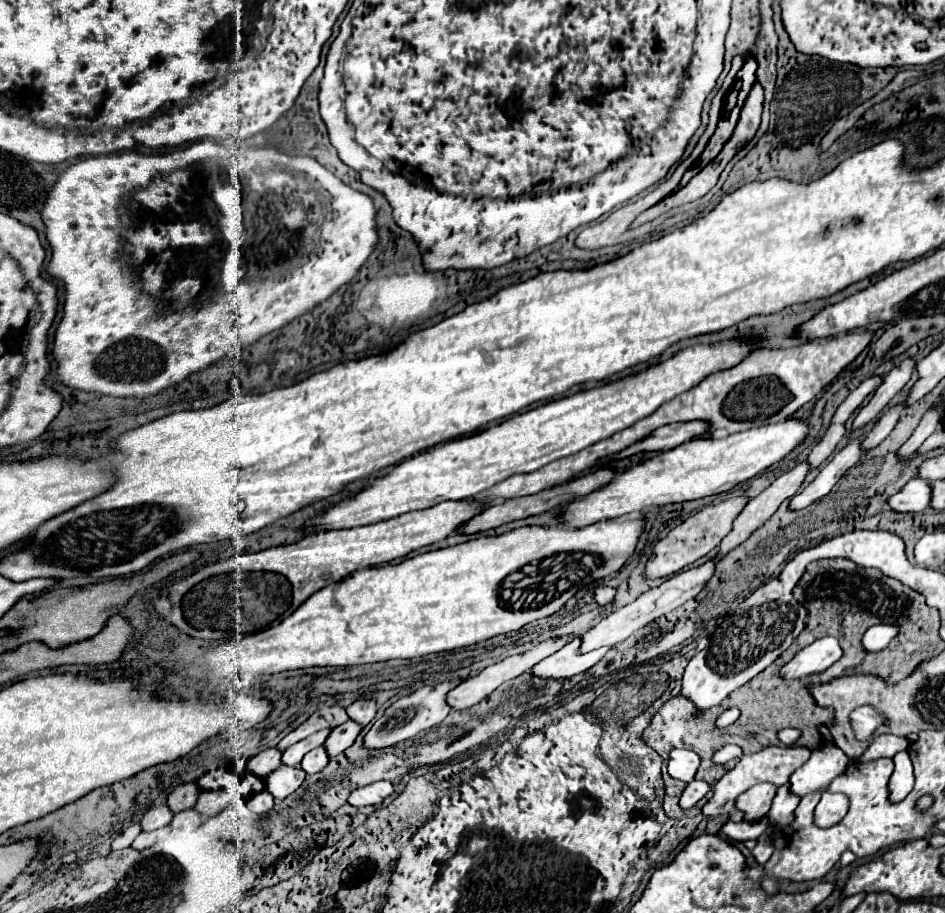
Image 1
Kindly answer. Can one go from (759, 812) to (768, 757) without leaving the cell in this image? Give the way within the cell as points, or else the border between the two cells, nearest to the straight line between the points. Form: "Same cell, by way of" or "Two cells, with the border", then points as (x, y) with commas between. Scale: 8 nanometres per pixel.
Two cells, with the border (744, 820), (745, 813), (735, 808), (735, 800), (739, 794), (762, 783), (775, 785), (778, 789)

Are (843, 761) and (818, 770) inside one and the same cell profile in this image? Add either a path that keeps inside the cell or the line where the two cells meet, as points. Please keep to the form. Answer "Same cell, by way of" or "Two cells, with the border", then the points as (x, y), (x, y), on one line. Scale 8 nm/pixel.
Same cell, by way of (838, 768)

